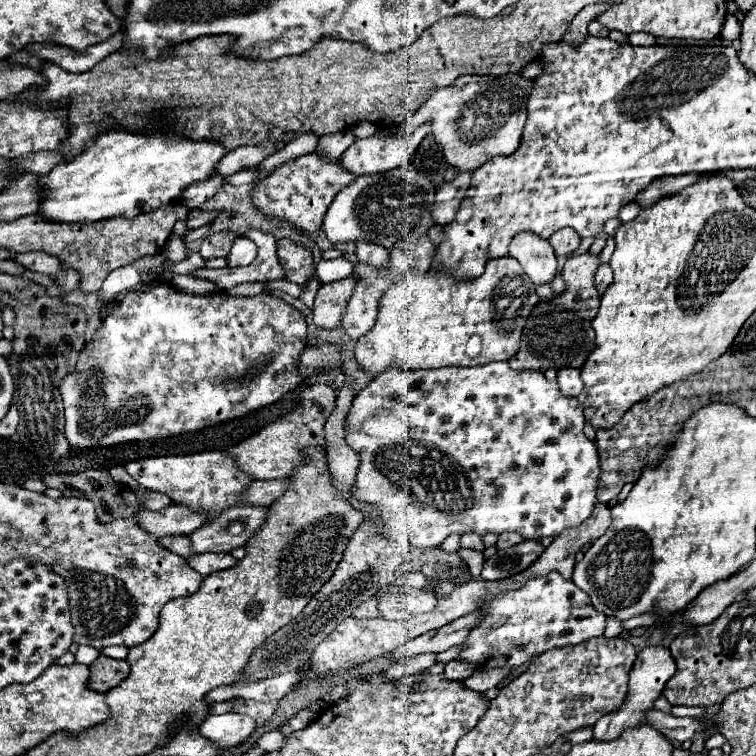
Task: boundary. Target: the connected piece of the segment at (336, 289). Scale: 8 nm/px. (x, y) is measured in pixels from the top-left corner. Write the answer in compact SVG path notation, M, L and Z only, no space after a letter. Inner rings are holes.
M354 278L322 284L314 302L314 322L320 328L340 328L346 304L356 288Z

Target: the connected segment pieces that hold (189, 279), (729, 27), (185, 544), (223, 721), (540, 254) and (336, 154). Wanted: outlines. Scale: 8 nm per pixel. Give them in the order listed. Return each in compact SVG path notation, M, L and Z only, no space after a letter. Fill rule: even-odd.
M176 276L176 278L172 278L172 284L176 288L194 292L194 295L206 295L220 290L214 282L202 278L194 278L194 276Z
M727 15L722 26L721 37L726 40L738 39L741 34L741 25L734 15Z
M164 536L160 540L162 546L166 546L170 552L178 554L178 556L184 556L184 558L190 558L194 552L190 548L190 538L188 536Z
M220 714L208 716L200 726L198 732L212 740L218 746L236 746L244 742L256 728L256 722L244 714Z
M518 232L518 234L512 238L512 242L510 242L508 254L520 262L520 266L524 268L524 272L530 276L530 280L532 280L534 284L550 282L550 280L556 276L556 254L554 254L554 250L550 248L548 240L542 240L542 238L540 238L538 234L534 234L534 232Z
M350 130L326 134L324 138L320 138L320 146L316 152L322 154L326 160L338 160L352 142L354 142L354 134Z

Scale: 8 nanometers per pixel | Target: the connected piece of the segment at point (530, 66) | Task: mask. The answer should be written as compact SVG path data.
M532 61L528 63L522 70L520 70L520 74L525 78L536 78L542 74L544 70L543 65L539 61Z

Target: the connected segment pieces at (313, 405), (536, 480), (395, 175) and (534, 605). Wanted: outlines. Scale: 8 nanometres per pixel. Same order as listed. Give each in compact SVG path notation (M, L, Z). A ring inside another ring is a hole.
M314 384L310 386L292 412L282 416L280 420L264 426L258 434L252 434L238 446L234 446L228 454L234 458L240 472L248 474L252 480L276 480L284 478L292 472L294 466L302 462L300 450L306 446L324 446L324 424L334 412L336 406L336 394L328 384Z
M490 362L476 368L462 368L462 366L450 366L450 368L436 368L436 370L402 370L402 368L386 368L378 376L374 376L366 388L362 388L352 408L346 416L344 426L344 440L348 448L352 448L358 458L360 466L354 480L354 496L360 502L372 504L376 508L388 508L390 514L398 516L398 520L404 520L404 534L416 548L436 548L440 546L448 536L458 534L502 534L502 532L516 532L524 540L542 540L542 538L556 538L566 528L580 526L586 518L590 518L594 506L596 506L596 488L600 478L600 456L596 450L596 444L592 444L590 438L582 432L584 426L584 414L580 408L580 402L572 396L562 396L556 382L548 382L542 372L534 370L512 370L508 362Z
M412 164L382 172L382 174L372 174L372 176L358 176L354 184L338 192L334 202L330 204L326 216L324 216L324 234L332 244L338 242L374 242L384 248L394 248L396 242L410 240L418 242L420 238L428 236L428 230L434 226L432 220L432 204L436 196L436 186L422 174L418 172Z
M558 574L534 578L520 590L490 598L480 608L480 614L482 614L482 624L478 628L474 628L474 632L470 632L470 636L464 642L464 650L458 654L460 660L474 662L478 666L478 670L488 670L488 668L496 668L496 666L518 668L524 662L528 662L532 656L542 654L546 650L582 644L592 636L604 634L604 614L598 612L590 604L590 598L582 590L578 590L578 586L572 580L562 580L562 576L558 576Z

